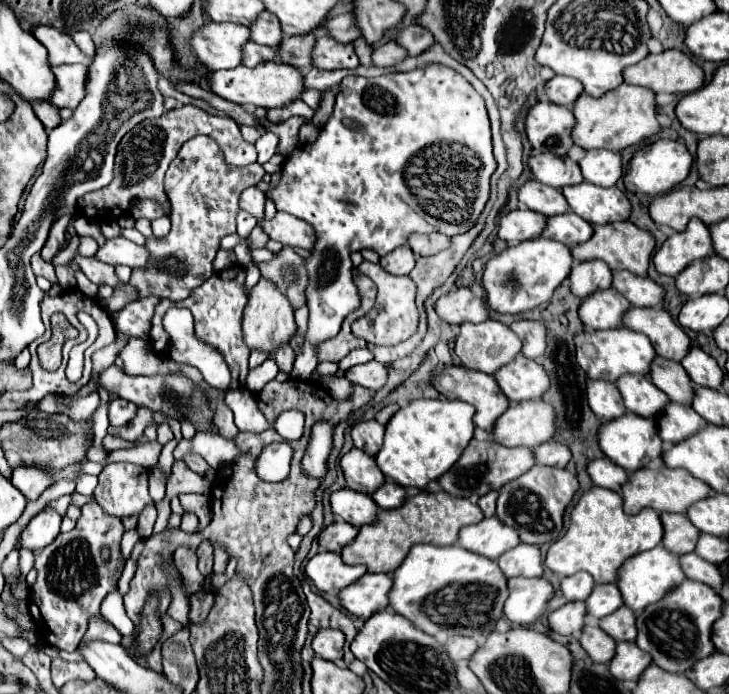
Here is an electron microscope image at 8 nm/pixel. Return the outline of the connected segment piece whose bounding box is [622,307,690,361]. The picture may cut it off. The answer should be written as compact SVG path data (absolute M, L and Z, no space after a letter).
M630 307L622 321L624 327L644 333L654 345L656 353L666 359L680 361L690 349L690 337L678 323L674 323L666 309Z

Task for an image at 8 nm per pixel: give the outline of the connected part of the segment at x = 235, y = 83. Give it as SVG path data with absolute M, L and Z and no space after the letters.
M268 61L268 63L260 63L256 67L234 67L228 71L208 71L206 73L208 79L208 89L222 97L228 99L232 103L238 105L248 105L248 107L282 107L286 103L290 103L292 99L296 99L304 87L302 87L302 73L292 67L292 65L284 65L284 63L276 63L276 61Z

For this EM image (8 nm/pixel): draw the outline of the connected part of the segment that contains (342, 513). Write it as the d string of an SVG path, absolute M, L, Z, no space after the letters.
M348 487L330 493L330 505L336 521L348 521L354 527L362 527L376 519L376 503L370 495L352 491Z

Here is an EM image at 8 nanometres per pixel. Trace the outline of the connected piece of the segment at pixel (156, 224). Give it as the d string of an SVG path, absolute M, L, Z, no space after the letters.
M160 217L152 221L152 233L154 237L164 237L170 231L170 219L168 217Z

